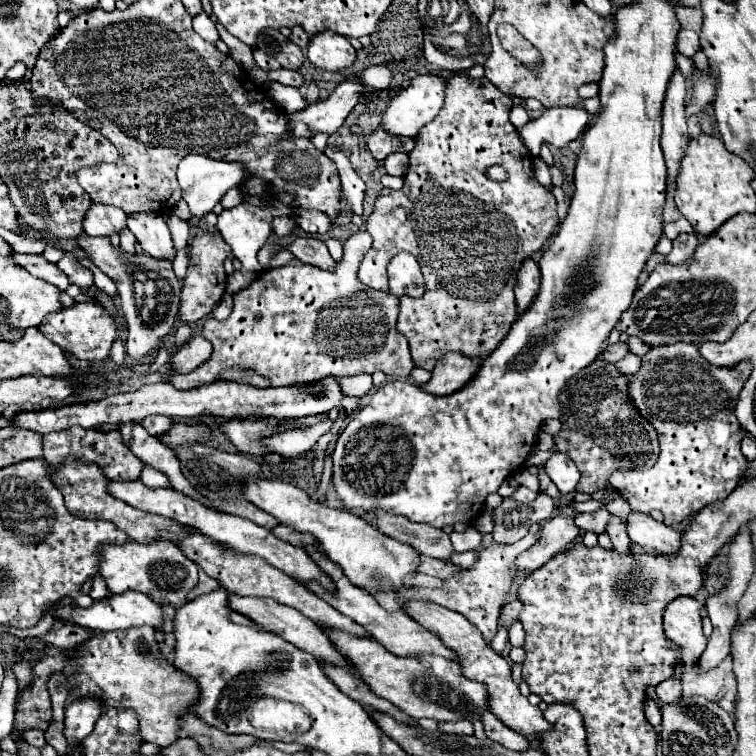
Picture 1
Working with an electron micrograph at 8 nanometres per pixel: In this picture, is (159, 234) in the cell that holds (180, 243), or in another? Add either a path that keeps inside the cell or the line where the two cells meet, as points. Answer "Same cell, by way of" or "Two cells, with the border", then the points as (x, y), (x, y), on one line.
Two cells, with the border (163, 215), (163, 218), (170, 230), (173, 240), (173, 247), (175, 248), (176, 253)

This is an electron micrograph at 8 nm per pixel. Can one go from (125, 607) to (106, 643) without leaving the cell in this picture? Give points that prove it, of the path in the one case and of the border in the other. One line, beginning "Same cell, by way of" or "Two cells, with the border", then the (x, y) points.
Two cells, with the border (98, 632), (106, 633), (115, 631), (126, 631), (132, 628), (139, 628), (144, 626), (151, 626), (152, 628), (157, 629)

